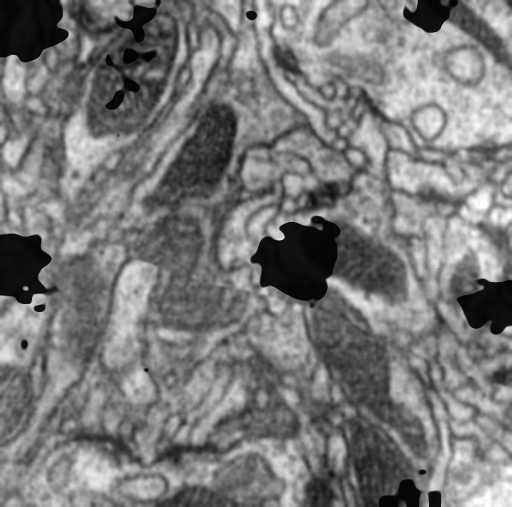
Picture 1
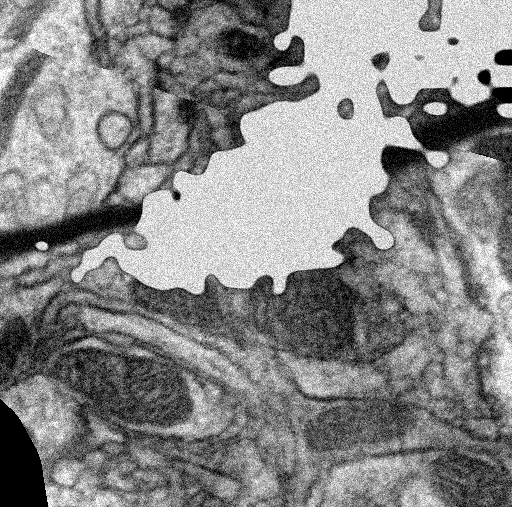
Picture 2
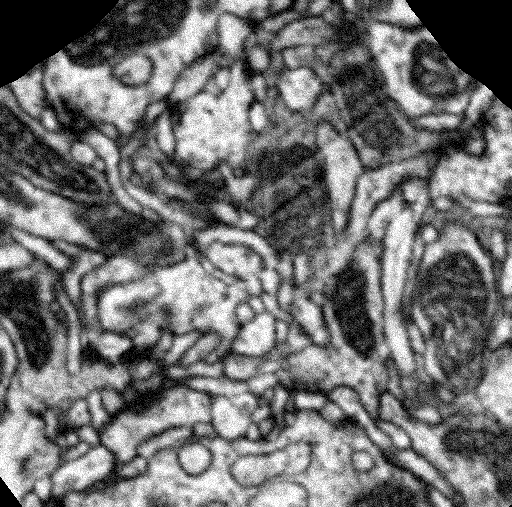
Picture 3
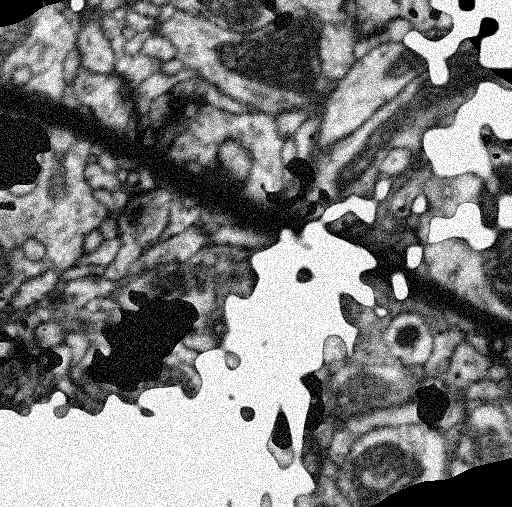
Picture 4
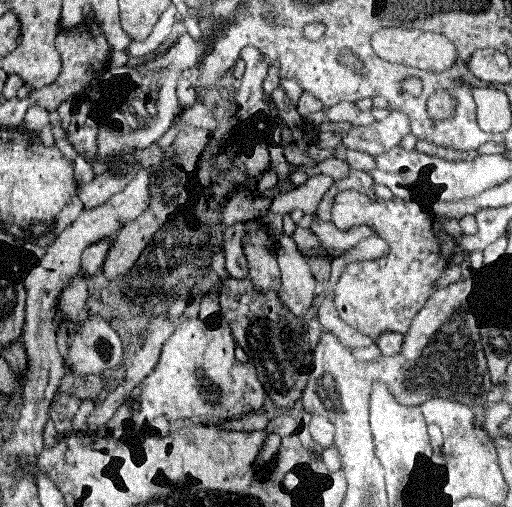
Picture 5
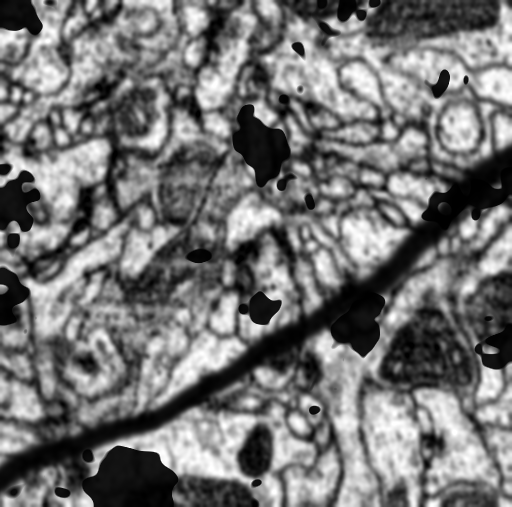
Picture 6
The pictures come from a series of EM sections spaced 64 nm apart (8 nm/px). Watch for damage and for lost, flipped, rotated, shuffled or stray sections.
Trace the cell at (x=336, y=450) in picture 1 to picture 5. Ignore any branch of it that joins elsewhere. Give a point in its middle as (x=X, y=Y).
(x=323, y=431)

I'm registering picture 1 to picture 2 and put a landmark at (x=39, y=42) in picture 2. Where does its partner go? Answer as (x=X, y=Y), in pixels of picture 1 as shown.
(x=506, y=95)

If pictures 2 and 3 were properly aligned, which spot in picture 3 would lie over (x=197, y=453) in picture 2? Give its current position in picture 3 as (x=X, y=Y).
(x=490, y=226)

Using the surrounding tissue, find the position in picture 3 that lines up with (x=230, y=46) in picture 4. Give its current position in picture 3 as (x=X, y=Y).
(x=31, y=348)

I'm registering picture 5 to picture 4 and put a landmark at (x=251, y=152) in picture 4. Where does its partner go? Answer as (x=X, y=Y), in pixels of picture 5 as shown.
(x=383, y=305)

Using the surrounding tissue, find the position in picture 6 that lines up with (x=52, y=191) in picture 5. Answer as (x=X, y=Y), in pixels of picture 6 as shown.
(x=63, y=209)

